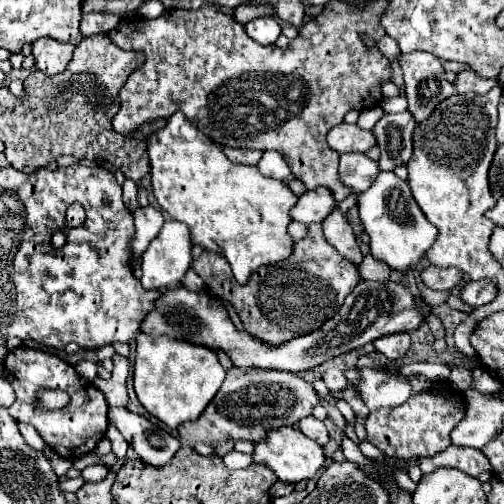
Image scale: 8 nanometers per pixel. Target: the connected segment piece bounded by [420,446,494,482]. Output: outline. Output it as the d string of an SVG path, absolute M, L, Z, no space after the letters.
M448 446L444 452L420 460L422 474L428 474L428 472L440 468L440 466L458 468L458 470L462 470L462 472L478 478L480 482L490 482L492 476L494 476L494 470L492 470L488 458L478 448Z

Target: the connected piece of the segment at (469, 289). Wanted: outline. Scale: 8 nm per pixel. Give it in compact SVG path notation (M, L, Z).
M478 280L478 282L468 282L464 288L462 288L462 302L472 306L472 308L478 308L482 304L488 304L490 300L494 300L496 296L496 284L494 280Z

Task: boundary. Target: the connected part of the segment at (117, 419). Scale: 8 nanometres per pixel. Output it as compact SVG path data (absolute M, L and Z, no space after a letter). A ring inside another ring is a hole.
M110 408L110 424L120 430L126 442L134 448L140 460L150 466L164 466L178 452L180 442L166 430L154 426L148 418L134 414L126 408Z

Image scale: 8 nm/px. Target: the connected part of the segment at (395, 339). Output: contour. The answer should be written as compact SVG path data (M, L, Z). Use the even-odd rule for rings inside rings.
M402 332L402 334L390 334L390 336L382 336L382 340L374 342L376 350L382 352L390 362L398 362L400 358L406 356L406 352L410 350L410 334Z

